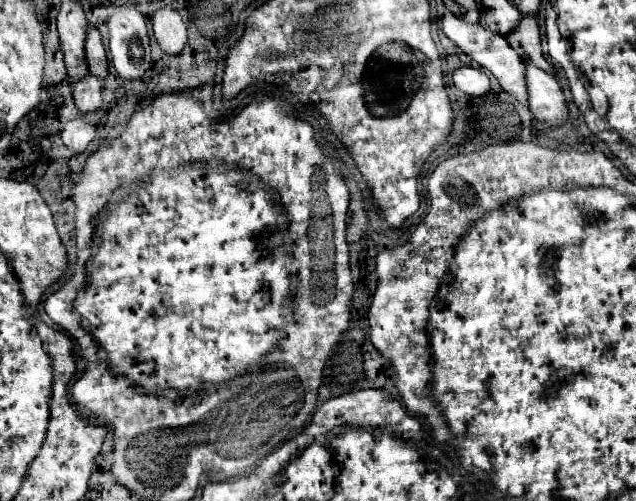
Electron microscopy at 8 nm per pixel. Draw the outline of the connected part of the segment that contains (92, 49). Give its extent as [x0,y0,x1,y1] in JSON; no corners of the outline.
[86,24,108,78]

